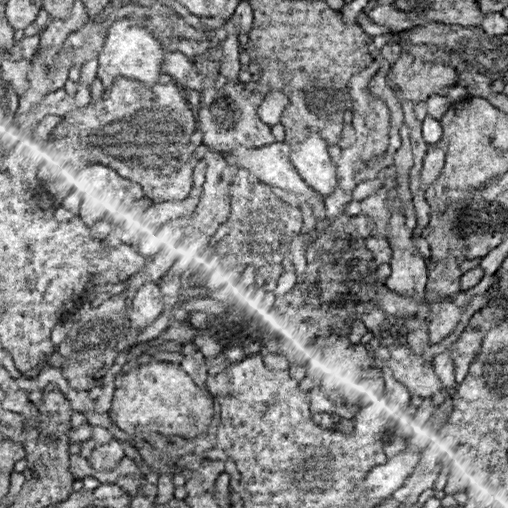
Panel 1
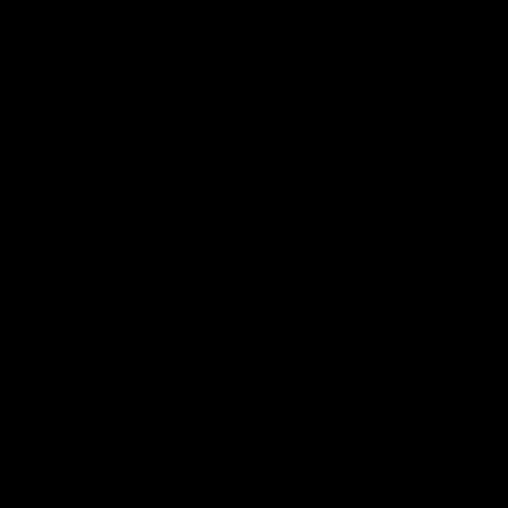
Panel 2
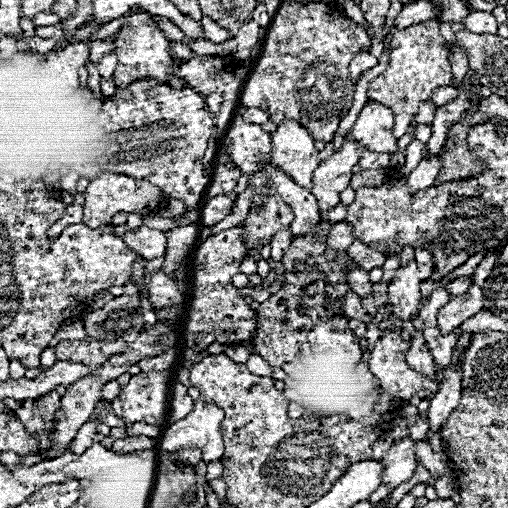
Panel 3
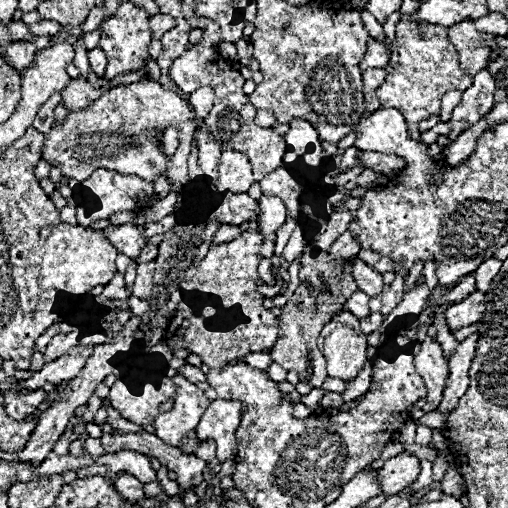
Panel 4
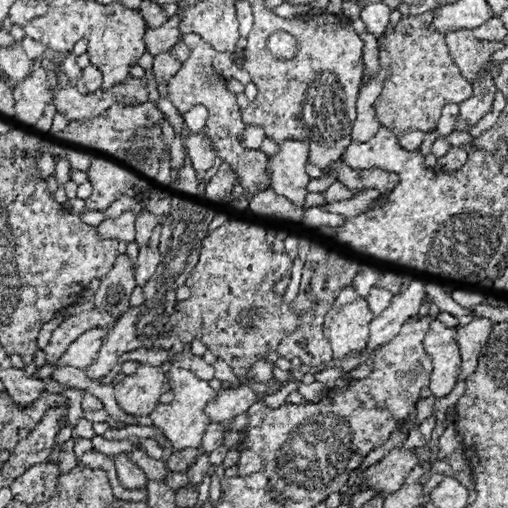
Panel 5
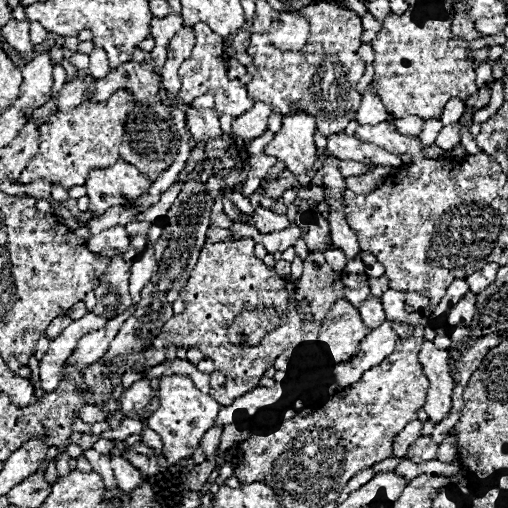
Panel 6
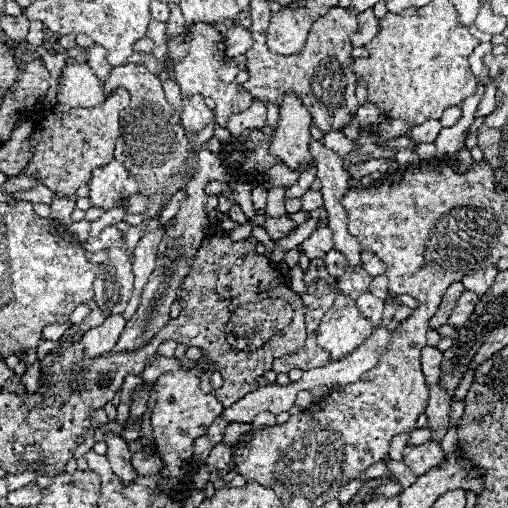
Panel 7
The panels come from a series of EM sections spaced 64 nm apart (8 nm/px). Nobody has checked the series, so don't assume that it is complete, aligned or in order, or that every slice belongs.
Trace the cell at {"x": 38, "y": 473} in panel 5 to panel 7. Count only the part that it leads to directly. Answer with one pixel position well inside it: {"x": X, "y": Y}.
{"x": 31, "y": 495}

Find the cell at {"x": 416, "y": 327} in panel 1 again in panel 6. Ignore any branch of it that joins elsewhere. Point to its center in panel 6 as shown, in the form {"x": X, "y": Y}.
{"x": 435, "y": 362}

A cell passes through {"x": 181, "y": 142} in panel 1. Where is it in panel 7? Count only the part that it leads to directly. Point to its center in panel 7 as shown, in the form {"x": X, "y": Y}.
{"x": 67, "y": 144}

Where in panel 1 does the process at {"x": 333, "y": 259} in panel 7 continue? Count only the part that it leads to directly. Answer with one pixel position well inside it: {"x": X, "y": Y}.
{"x": 363, "y": 225}

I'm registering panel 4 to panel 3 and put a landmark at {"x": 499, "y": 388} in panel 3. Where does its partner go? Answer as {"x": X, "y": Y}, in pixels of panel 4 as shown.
{"x": 504, "y": 389}

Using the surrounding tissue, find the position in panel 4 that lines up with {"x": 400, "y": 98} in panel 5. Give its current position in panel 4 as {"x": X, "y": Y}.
{"x": 405, "y": 86}

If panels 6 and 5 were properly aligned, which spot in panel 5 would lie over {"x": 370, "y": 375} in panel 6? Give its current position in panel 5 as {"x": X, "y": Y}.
{"x": 376, "y": 360}

